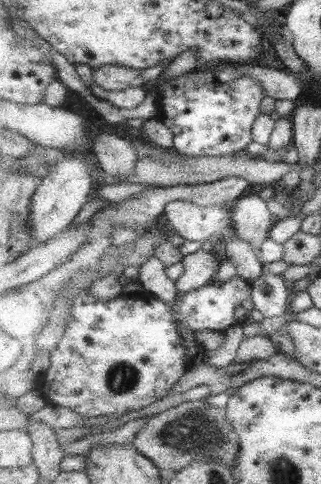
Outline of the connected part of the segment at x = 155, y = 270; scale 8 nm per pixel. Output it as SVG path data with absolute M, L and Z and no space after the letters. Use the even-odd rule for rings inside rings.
M155 255L141 267L139 279L145 292L155 295L163 301L174 302L181 292L177 282L168 278L167 267L167 264Z

